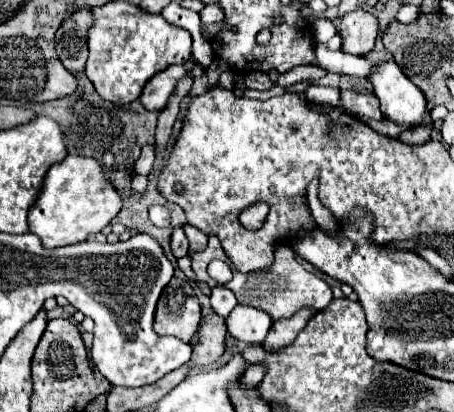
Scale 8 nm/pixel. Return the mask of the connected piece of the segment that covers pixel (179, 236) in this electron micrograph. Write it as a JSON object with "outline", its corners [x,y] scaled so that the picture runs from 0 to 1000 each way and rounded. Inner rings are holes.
{"outline":[[[381,553],[381,568],[377,568],[377,612],[385,626],[399,626],[416,612],[416,583],[403,563],[403,553]]]}

